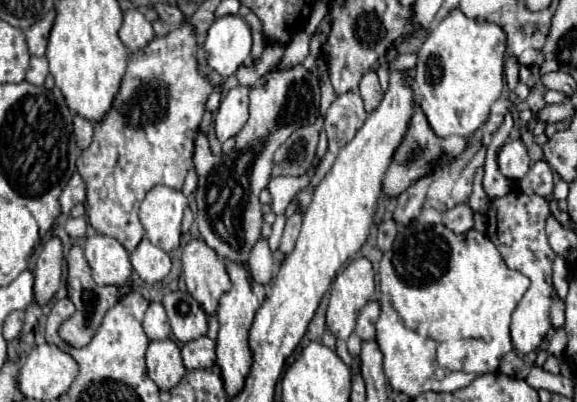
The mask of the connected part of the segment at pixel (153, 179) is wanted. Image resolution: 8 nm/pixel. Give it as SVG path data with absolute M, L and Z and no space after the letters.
M183 23L167 35L155 37L147 47L129 55L129 65L119 93L115 95L107 115L93 123L93 143L77 159L77 171L83 175L87 185L87 219L95 231L117 239L127 251L133 251L139 245L143 239L143 225L137 217L139 205L155 185L167 185L177 191L183 187L187 173L193 169L195 137L199 133L207 97L213 89L215 85L211 79L199 71L197 41L191 23Z

